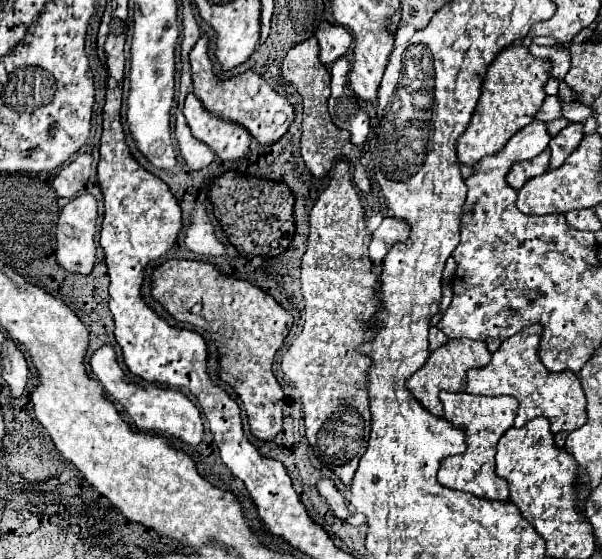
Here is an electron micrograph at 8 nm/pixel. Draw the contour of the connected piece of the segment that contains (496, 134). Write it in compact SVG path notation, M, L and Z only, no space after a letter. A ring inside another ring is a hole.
M512 45L504 49L488 67L482 95L476 105L476 113L466 129L466 133L456 141L458 159L464 165L474 165L486 155L494 155L504 149L506 141L518 133L524 125L532 123L536 113L542 109L546 99L544 85L550 79L552 63L548 59L540 59L530 55L530 51L522 45Z

